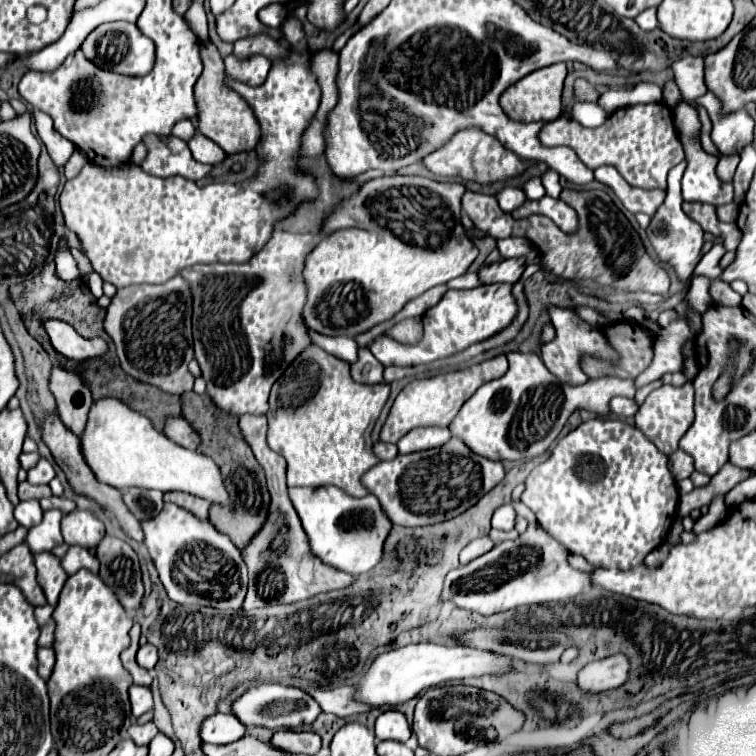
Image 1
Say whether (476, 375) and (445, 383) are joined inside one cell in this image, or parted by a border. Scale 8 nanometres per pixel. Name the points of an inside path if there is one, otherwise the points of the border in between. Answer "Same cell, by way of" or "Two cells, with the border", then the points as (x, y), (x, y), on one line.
Same cell, by way of (461, 375)

